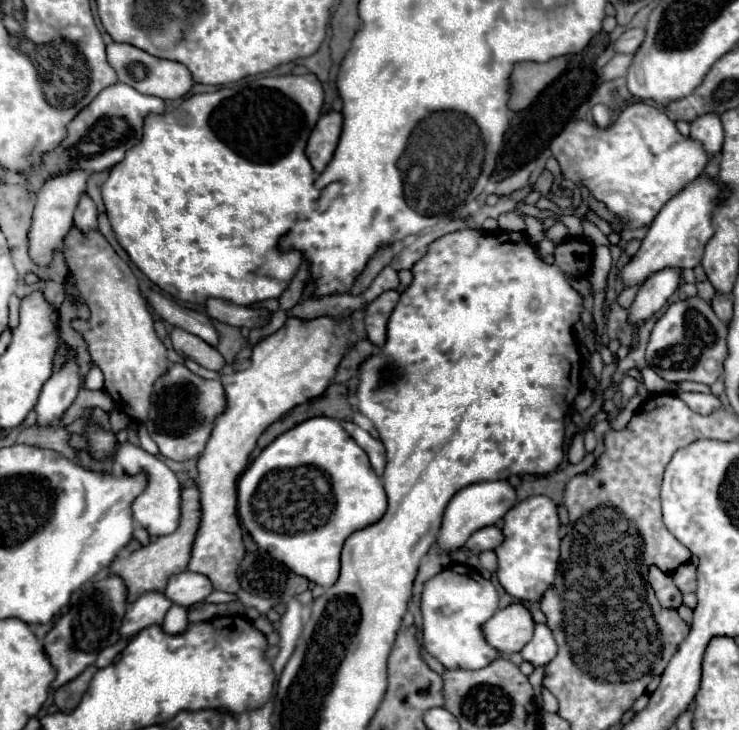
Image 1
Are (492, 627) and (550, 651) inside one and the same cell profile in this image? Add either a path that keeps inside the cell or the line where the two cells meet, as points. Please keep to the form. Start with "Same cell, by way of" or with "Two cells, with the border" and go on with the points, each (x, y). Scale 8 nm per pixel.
Two cells, with the border (520, 652), (521, 649), (523, 649), (523, 647), (533, 638), (536, 624)

